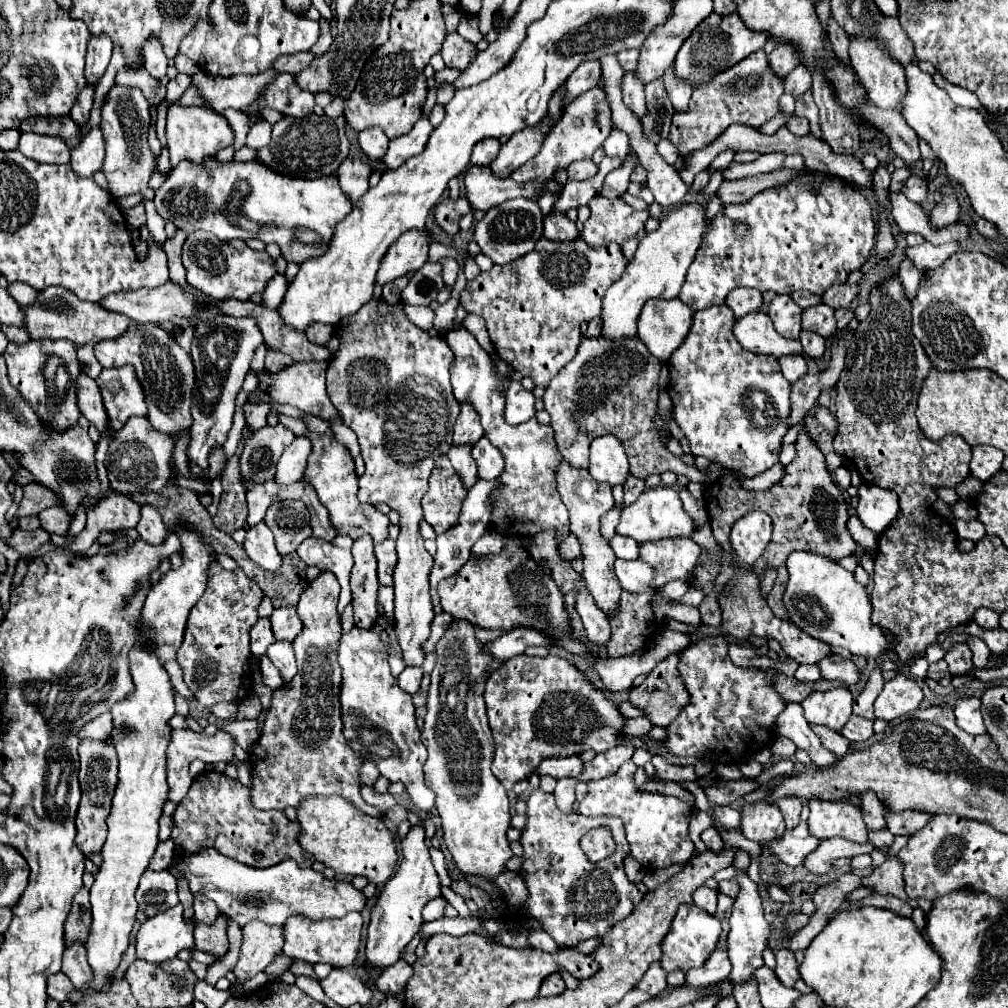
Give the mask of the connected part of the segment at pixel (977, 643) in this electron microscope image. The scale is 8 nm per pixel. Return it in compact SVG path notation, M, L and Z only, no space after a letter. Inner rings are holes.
M970 636L970 638L966 640L966 644L970 646L970 650L972 650L972 654L974 654L974 668L984 668L984 666L988 664L988 656L990 656L990 650L988 650L988 646L984 644L984 640Z

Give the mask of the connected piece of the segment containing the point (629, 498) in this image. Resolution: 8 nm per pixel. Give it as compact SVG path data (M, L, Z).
M628 476L626 478L626 484L624 484L624 504L632 504L636 502L636 498L646 490L646 484L642 478L634 478L634 476Z

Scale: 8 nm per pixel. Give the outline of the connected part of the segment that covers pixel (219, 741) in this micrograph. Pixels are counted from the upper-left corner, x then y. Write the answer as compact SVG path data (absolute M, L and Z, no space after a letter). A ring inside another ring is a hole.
M172 730L170 732L170 742L168 742L168 752L166 752L166 776L168 776L168 800L170 802L182 802L182 798L186 796L190 784L192 784L192 776L190 776L190 762L192 760L202 760L202 762L228 762L232 760L232 744L234 738L222 730L218 730L214 736L206 736L204 732L192 732L192 730Z

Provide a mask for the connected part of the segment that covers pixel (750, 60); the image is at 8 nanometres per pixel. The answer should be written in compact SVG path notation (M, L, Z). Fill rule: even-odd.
M758 50L732 66L730 70L724 70L716 74L710 84L694 88L690 106L686 114L674 114L674 122L670 128L670 140L678 146L680 154L686 156L694 150L700 150L708 146L722 130L726 130L730 124L748 124L754 128L760 128L764 122L768 122L780 108L778 98L784 92L784 78L776 76L770 70L770 62L764 50Z

